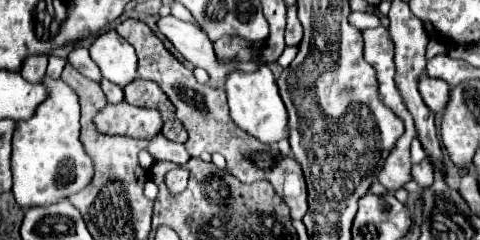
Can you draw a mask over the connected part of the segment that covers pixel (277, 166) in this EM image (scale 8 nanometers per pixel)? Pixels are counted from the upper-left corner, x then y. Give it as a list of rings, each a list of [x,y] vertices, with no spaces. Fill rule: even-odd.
[[[125,19],[115,29],[121,37],[125,37],[135,47],[137,59],[139,59],[137,73],[143,79],[151,79],[151,81],[159,83],[161,89],[167,93],[167,97],[171,97],[171,103],[177,109],[177,117],[189,133],[189,139],[187,139],[189,155],[199,157],[205,151],[209,151],[209,153],[217,151],[225,157],[227,171],[233,177],[237,177],[241,183],[269,179],[273,189],[277,191],[277,195],[281,195],[283,201],[289,205],[291,219],[303,219],[303,215],[307,211],[307,185],[305,185],[301,167],[297,169],[295,159],[291,155],[281,157],[281,153],[277,151],[275,145],[273,147],[261,145],[255,137],[237,129],[237,125],[233,125],[233,119],[229,117],[225,91],[197,83],[193,73],[175,55],[171,55],[165,49],[161,39],[149,29],[147,23],[139,21],[139,19]]]

